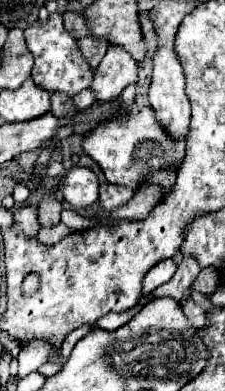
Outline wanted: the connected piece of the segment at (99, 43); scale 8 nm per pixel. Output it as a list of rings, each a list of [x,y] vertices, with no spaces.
[[[84,37],[84,39],[78,39],[78,47],[84,55],[84,59],[90,63],[92,69],[98,67],[98,63],[102,61],[106,49],[108,49],[108,43],[104,39],[98,39],[98,37]]]

